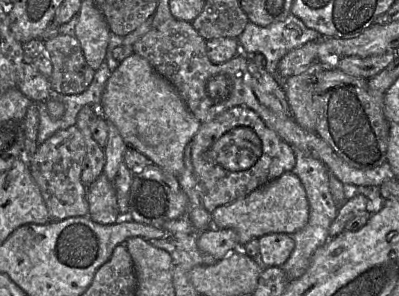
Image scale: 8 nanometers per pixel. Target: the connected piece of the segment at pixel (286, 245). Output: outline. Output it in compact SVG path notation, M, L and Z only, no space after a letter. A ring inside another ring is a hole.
M270 233L259 239L259 258L263 266L282 266L295 247L294 238L287 233Z

